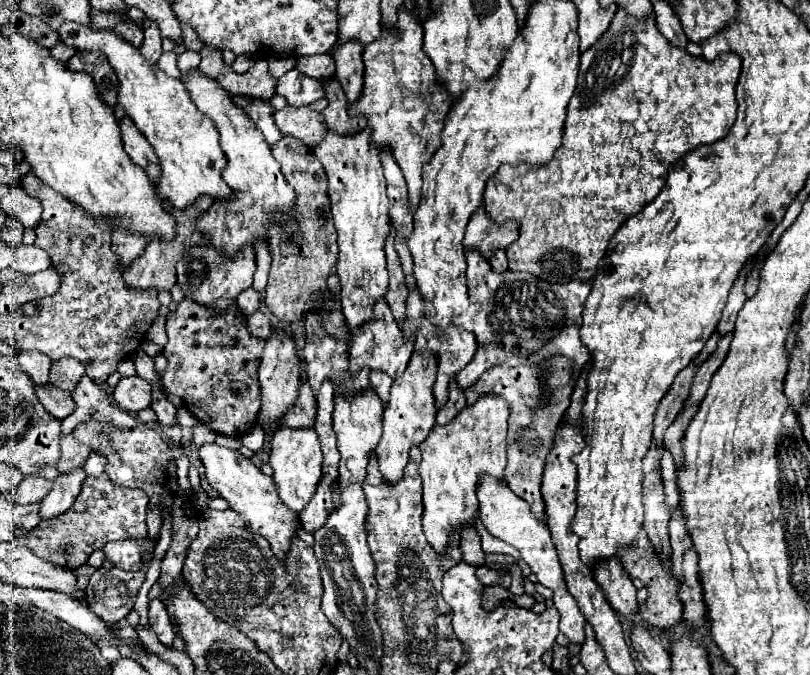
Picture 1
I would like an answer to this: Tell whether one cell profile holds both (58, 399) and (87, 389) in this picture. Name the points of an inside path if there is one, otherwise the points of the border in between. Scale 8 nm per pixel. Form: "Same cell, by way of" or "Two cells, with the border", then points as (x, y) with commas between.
Two cells, with the border (61, 421), (65, 418), (68, 418), (71, 414), (75, 413), (76, 404), (75, 401), (72, 399), (71, 393)

